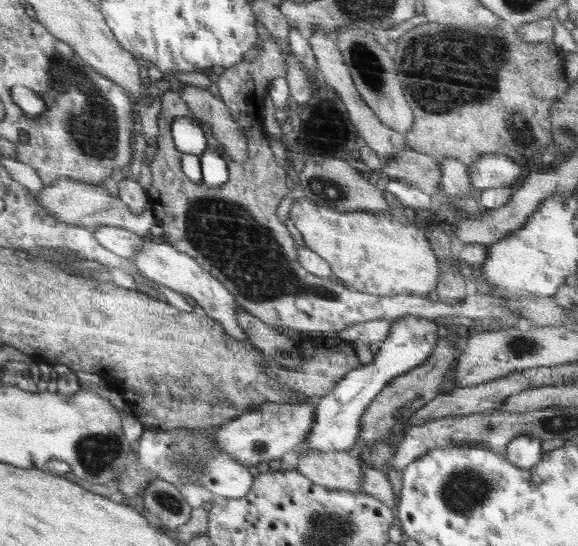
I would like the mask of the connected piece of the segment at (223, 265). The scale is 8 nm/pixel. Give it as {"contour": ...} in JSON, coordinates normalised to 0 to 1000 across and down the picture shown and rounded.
{"contour":[[[448,38],[441,40],[441,55],[448,59],[448,73],[453,79],[453,92],[436,114],[417,114],[405,125],[391,126],[379,137],[374,150],[379,163],[377,179],[396,200],[400,216],[413,229],[415,240],[426,256],[429,288],[424,297],[405,297],[393,288],[381,260],[370,251],[362,229],[351,222],[341,222],[348,238],[355,244],[360,275],[381,278],[389,289],[394,306],[394,330],[379,341],[358,341],[349,332],[334,333],[320,322],[315,313],[317,278],[310,278],[301,266],[296,245],[296,229],[308,216],[329,214],[332,207],[320,187],[299,165],[280,170],[279,203],[273,209],[273,269],[266,293],[258,302],[261,313],[261,341],[254,348],[256,390],[263,399],[272,401],[272,410],[282,418],[284,441],[301,451],[306,458],[330,467],[348,487],[363,496],[379,516],[388,518],[393,529],[403,537],[410,555],[419,560],[429,575],[452,584],[458,593],[472,601],[500,601],[516,606],[555,606],[562,614],[571,614],[580,606],[592,606],[597,599],[637,586],[670,584],[680,590],[694,581],[721,579],[721,582],[739,582],[760,588],[773,581],[817,582],[829,593],[863,582],[882,599],[900,595],[900,582],[894,571],[881,568],[881,560],[863,544],[834,540],[818,533],[810,533],[798,553],[791,557],[773,557],[763,551],[747,553],[742,544],[725,542],[721,537],[685,538],[680,542],[656,542],[651,538],[626,537],[609,527],[602,527],[573,507],[554,507],[531,498],[514,476],[510,465],[510,447],[493,418],[476,396],[476,381],[483,377],[486,363],[500,352],[493,326],[493,311],[486,308],[472,282],[469,271],[458,256],[458,238],[455,238],[455,183],[464,176],[469,147],[479,139],[495,137],[493,108],[479,81]]]}

